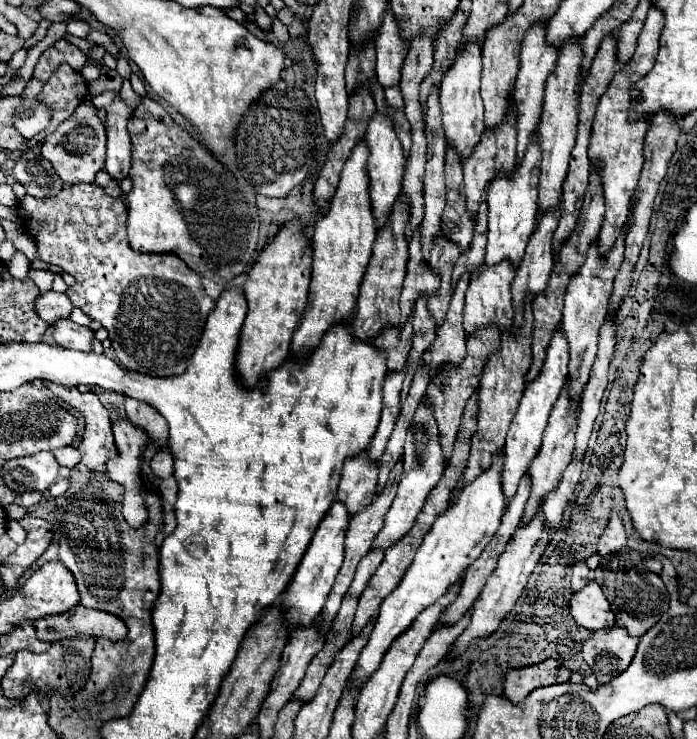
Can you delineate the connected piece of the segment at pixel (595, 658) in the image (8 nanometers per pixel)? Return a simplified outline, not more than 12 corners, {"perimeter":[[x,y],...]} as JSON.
{"perimeter":[[598,631],[582,657],[604,685],[628,669],[638,639]]}

